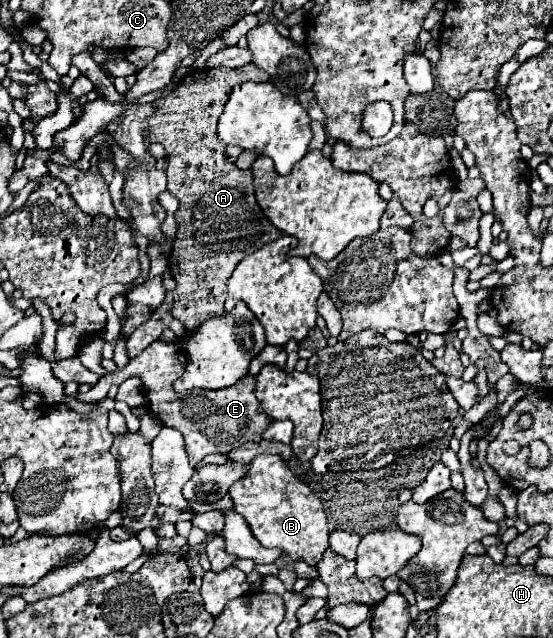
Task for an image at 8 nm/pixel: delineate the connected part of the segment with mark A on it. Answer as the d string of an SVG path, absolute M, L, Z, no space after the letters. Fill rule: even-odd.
M251 63L237 69L227 69L227 67L191 69L177 83L177 89L159 101L149 121L149 129L151 129L149 141L161 143L165 147L165 159L169 163L167 191L179 199L179 209L175 213L177 235L175 235L173 251L169 255L169 271L171 271L171 277L177 281L175 305L171 313L187 327L187 331L195 331L205 319L221 317L225 313L223 303L227 297L227 279L233 275L237 263L247 255L251 255L255 249L261 249L263 245L281 237L281 231L275 225L271 225L271 221L263 215L261 207L255 201L251 171L237 169L225 157L225 145L217 137L217 119L223 113L223 107L233 87L249 81L265 83L269 81L269 77L263 69Z

